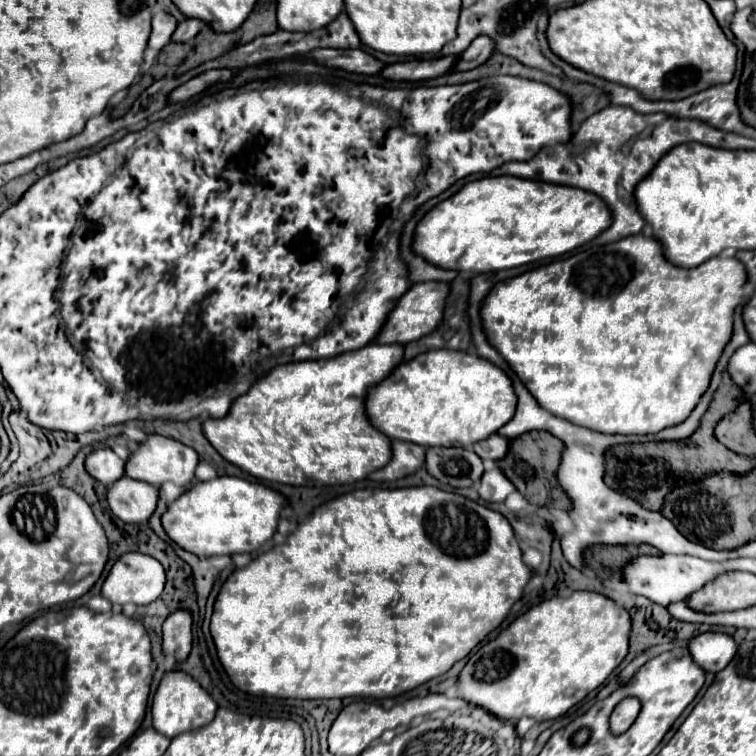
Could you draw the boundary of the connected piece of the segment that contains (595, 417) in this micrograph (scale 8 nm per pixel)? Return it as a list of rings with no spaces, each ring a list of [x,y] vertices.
[[[629,235],[621,241],[601,247],[589,247],[563,261],[553,261],[549,265],[537,267],[533,271],[527,271],[519,277],[495,285],[489,297],[485,299],[481,317],[483,317],[483,327],[487,329],[489,343],[507,359],[507,363],[521,377],[527,389],[531,389],[533,397],[539,401],[539,405],[543,405],[543,409],[559,417],[567,417],[567,421],[575,421],[575,425],[587,425],[589,429],[599,429],[603,433],[647,435],[683,423],[691,415],[695,405],[701,401],[705,391],[709,389],[715,365],[733,335],[733,313],[743,297],[745,283],[747,283],[747,271],[737,257],[713,257],[711,261],[705,261],[695,269],[683,269],[665,259],[663,245],[659,243],[659,239],[647,235]]]

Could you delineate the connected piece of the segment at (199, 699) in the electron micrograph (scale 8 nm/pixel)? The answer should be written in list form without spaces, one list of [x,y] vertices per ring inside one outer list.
[[[167,671],[153,695],[153,705],[151,705],[153,727],[159,733],[163,733],[165,737],[173,739],[179,733],[185,733],[185,731],[211,723],[215,709],[217,709],[217,703],[191,675],[187,675],[183,671]]]

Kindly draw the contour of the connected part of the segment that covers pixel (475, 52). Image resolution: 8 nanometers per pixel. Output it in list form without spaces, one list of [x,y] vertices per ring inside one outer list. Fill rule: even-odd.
[[[487,35],[477,37],[477,39],[463,51],[463,55],[459,57],[459,61],[457,61],[457,65],[453,67],[453,71],[469,71],[469,69],[475,69],[477,65],[485,63],[485,61],[491,57],[493,49],[495,49],[495,41],[493,41],[491,37],[487,37]]]

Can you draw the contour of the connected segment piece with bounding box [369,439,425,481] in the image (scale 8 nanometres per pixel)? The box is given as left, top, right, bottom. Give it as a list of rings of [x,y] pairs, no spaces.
[[[395,439],[393,441],[393,457],[391,457],[391,461],[383,469],[371,473],[369,477],[373,481],[403,479],[405,475],[415,473],[423,463],[425,463],[425,447]]]

